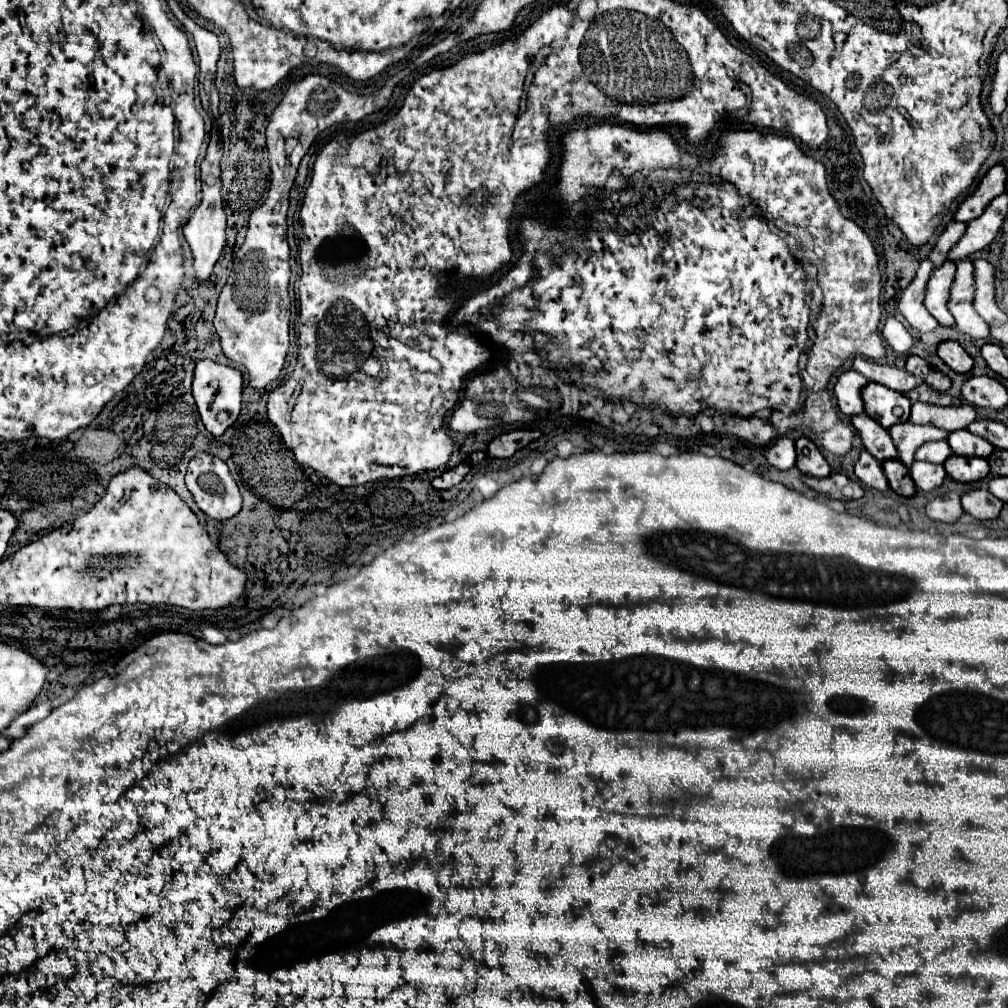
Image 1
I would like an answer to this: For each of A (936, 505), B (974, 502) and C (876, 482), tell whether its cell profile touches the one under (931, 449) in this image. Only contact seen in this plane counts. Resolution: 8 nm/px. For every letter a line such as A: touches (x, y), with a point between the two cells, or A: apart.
A: apart
B: apart
C: apart

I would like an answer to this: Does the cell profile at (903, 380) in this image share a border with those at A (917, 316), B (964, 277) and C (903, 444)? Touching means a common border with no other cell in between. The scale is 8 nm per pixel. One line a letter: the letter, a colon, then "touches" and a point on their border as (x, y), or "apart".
A: apart
B: apart
C: apart

